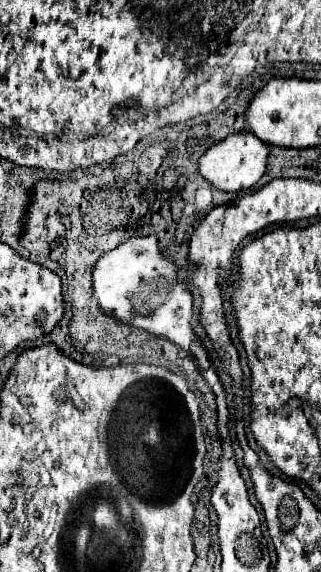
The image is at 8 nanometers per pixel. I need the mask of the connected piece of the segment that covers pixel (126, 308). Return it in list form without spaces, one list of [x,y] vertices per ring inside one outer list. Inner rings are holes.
[[[157,235],[149,237],[131,237],[125,243],[121,243],[117,249],[105,253],[97,267],[93,269],[93,289],[95,297],[105,313],[115,315],[119,321],[145,329],[153,335],[167,337],[183,350],[189,351],[190,344],[194,339],[194,334],[190,326],[191,315],[193,315],[193,299],[187,283],[181,283],[177,277],[177,267],[169,259],[163,257],[159,245],[157,245]]]

